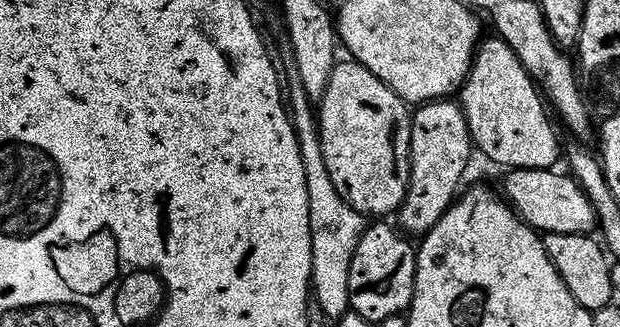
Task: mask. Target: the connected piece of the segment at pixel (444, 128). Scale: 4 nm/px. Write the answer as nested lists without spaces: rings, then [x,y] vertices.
[[[443,98],[428,100],[413,109],[410,117],[410,185],[396,213],[397,223],[407,233],[425,234],[432,225],[440,222],[459,191],[458,183],[466,172],[470,152],[472,141],[461,103]]]

